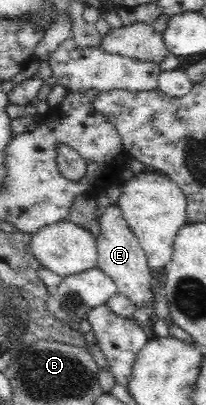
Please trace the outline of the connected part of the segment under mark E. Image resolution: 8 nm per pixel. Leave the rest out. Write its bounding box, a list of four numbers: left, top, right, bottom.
[97,202,153,309]

